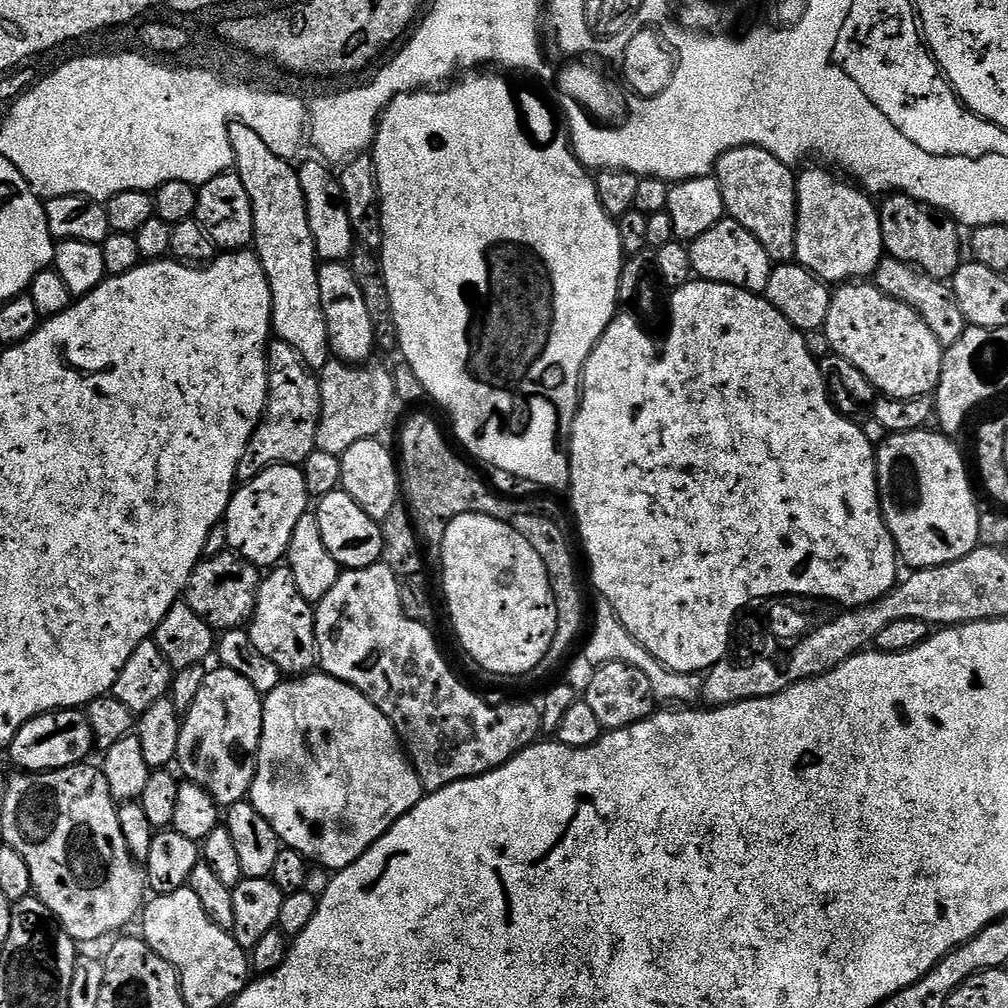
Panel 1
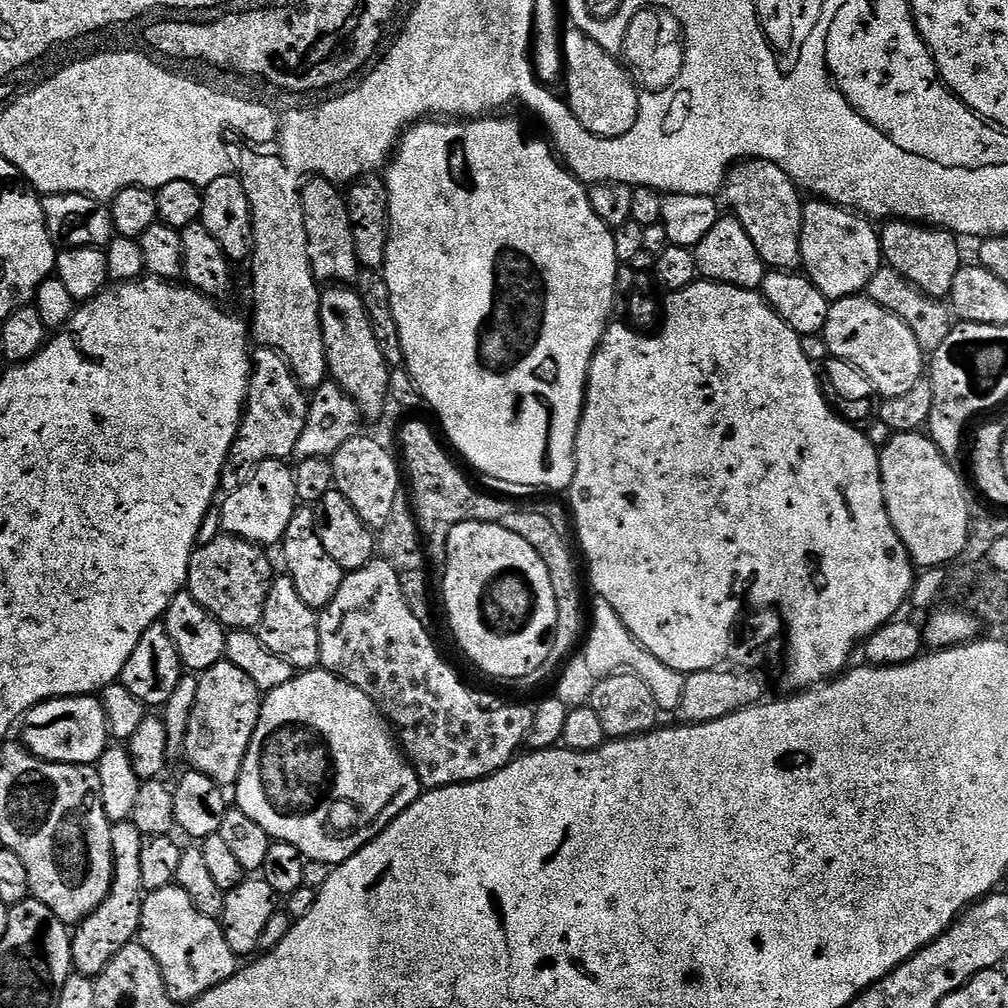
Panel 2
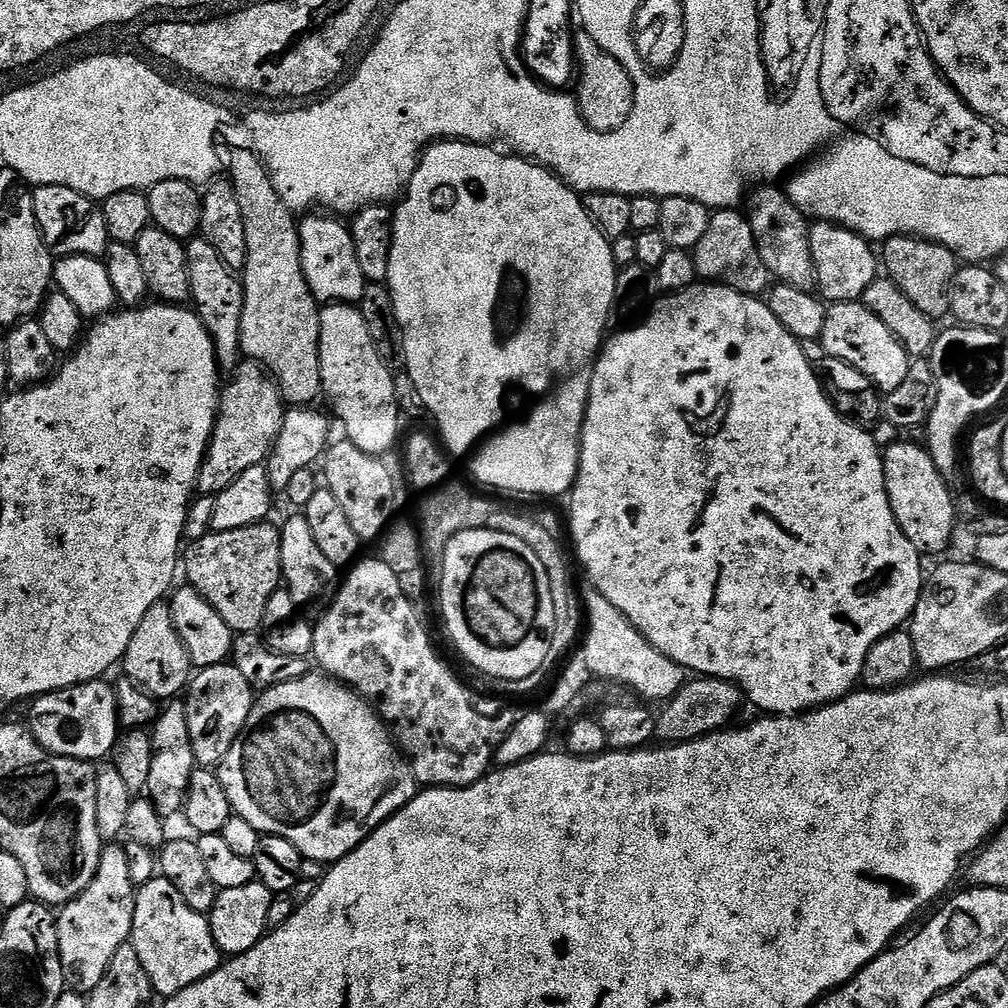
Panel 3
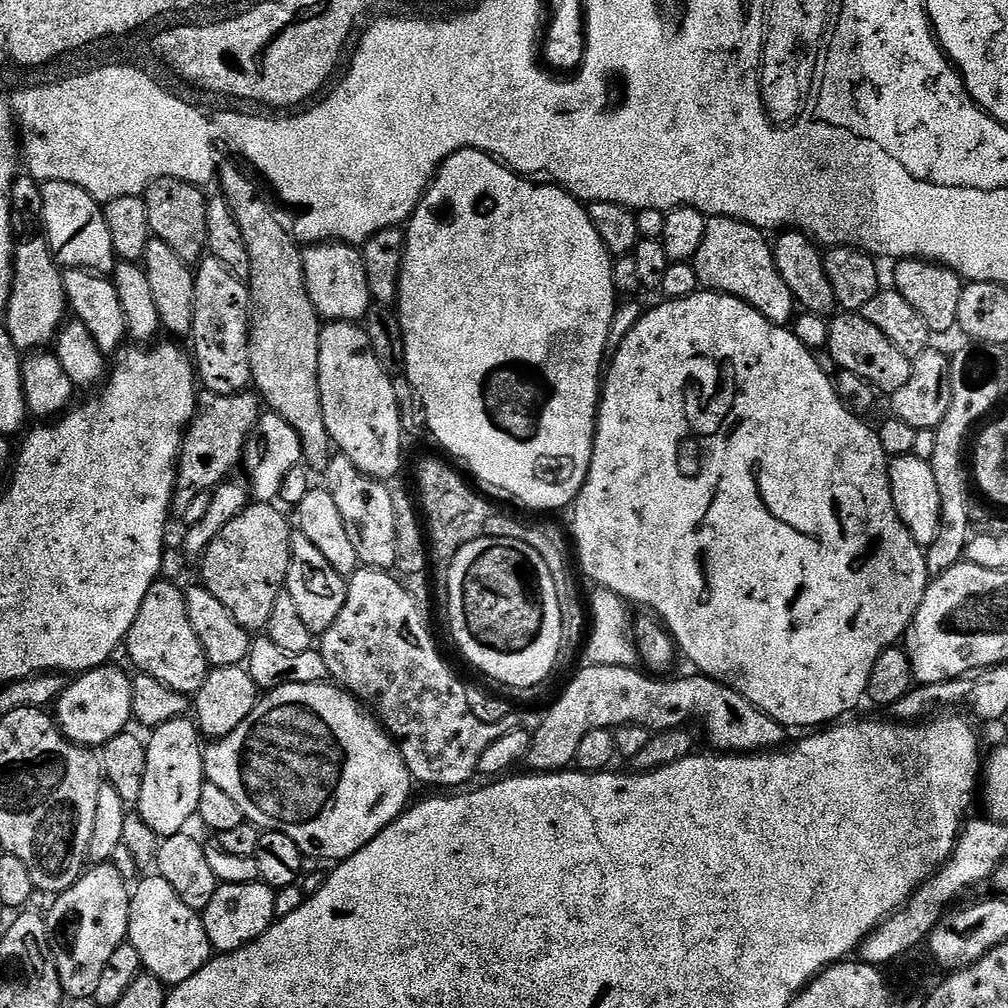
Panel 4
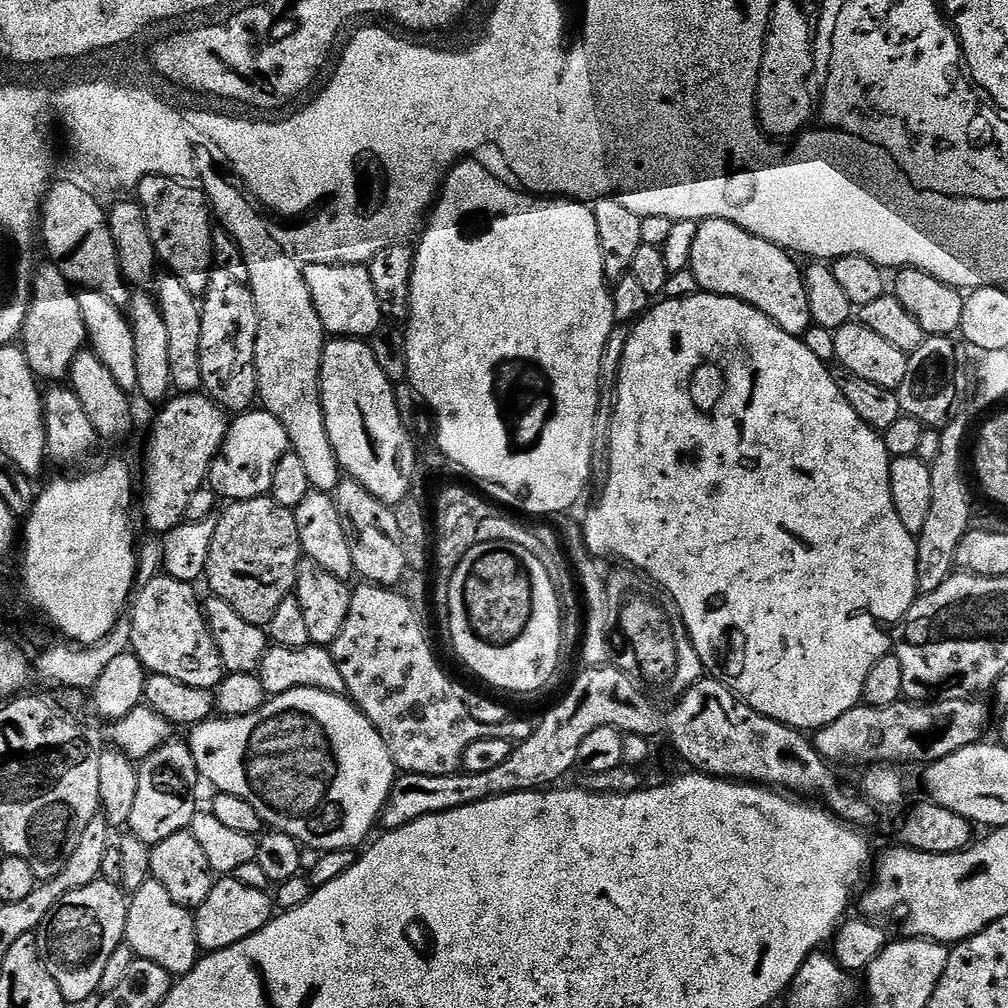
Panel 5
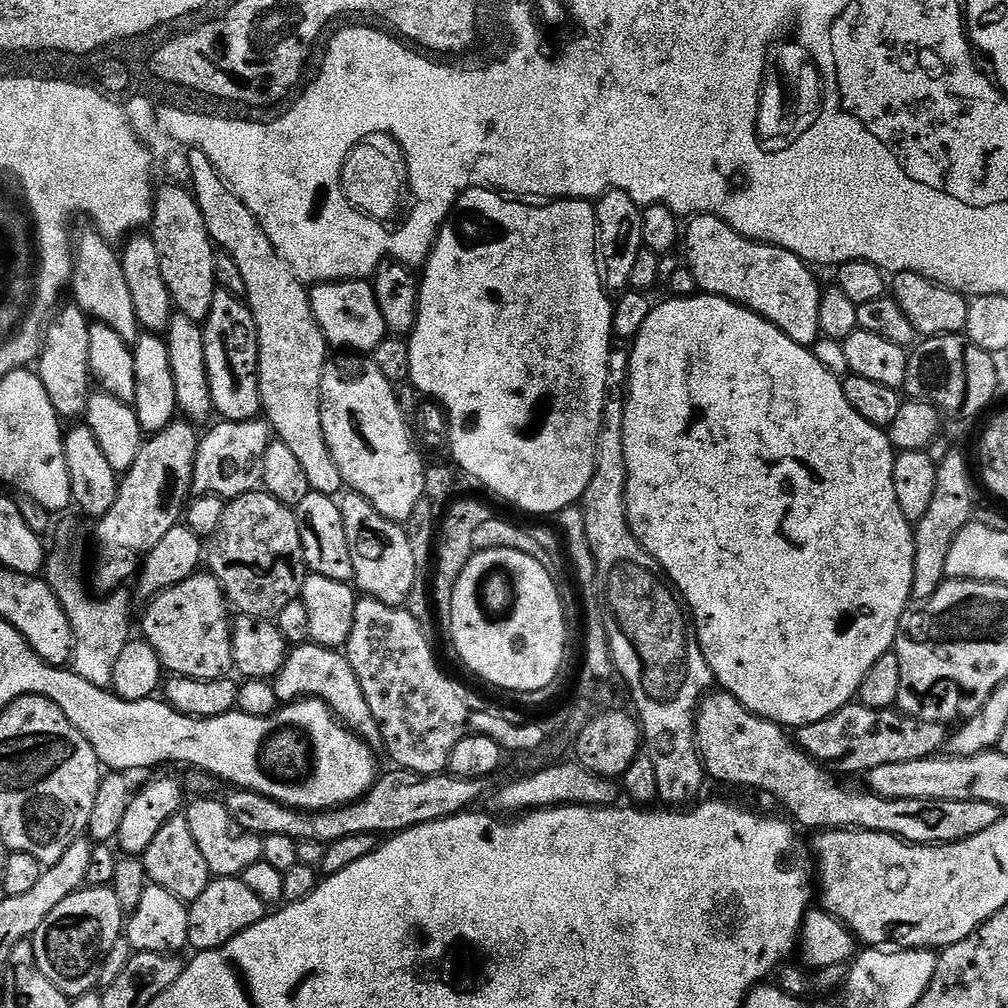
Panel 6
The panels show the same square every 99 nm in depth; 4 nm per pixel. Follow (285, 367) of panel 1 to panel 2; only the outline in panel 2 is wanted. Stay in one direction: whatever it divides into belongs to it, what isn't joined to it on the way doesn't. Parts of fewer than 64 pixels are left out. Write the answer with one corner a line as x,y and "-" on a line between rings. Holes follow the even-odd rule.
262,347
252,352
252,377
248,383
248,400
244,403
244,420
220,475
220,486
225,493
246,486
262,462
287,461
295,453
298,438
302,438
302,430
306,430
309,399
309,393
296,381
282,354

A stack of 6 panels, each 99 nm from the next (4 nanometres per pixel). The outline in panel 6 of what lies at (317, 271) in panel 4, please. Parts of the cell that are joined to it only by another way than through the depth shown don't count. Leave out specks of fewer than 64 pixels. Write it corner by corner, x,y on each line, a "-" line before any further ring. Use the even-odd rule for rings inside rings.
335,280
329,284
311,285
308,301
322,334
333,349
340,348
336,350
347,350
352,354
370,354
378,342
389,335
368,280

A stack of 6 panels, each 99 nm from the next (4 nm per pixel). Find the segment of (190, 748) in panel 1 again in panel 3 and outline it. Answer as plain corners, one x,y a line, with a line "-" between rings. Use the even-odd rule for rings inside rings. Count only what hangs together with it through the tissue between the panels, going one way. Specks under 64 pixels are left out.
225,662
223,664
215,664
209,668
199,669
190,681
190,687
186,692
187,696
188,725
192,731
192,745
196,748
197,765
223,765
224,759
230,754
232,747
243,737
248,727
248,720
252,716
252,705
254,703
254,689
252,684
246,678
242,678
242,673
236,669
235,664

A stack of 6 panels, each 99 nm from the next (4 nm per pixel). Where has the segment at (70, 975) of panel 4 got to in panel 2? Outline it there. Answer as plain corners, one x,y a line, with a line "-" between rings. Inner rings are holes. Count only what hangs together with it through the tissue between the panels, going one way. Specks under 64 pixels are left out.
123,820
113,824
110,830
110,846
112,847
112,888
100,907
75,925
72,932
72,967
84,976
97,977
122,950
122,946
133,943
137,939
142,922
142,906
146,891
142,882
141,857
145,837
134,826
131,820

